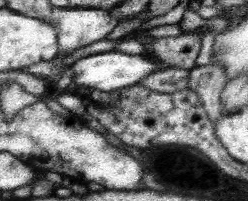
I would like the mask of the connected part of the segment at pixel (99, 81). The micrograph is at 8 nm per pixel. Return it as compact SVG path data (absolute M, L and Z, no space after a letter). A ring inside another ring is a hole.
M111 50L81 58L68 69L72 72L72 85L108 93L139 84L147 75L161 69L161 66L141 55Z

